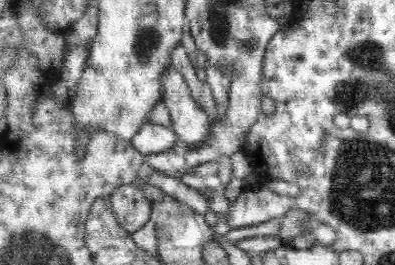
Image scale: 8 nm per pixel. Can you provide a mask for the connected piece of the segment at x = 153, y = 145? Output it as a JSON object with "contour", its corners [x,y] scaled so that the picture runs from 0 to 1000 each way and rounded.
{"contour":[[[372,445],[357,491],[337,513],[332,543],[367,589],[392,574],[418,574],[448,536],[453,517],[433,475],[403,475]]]}

